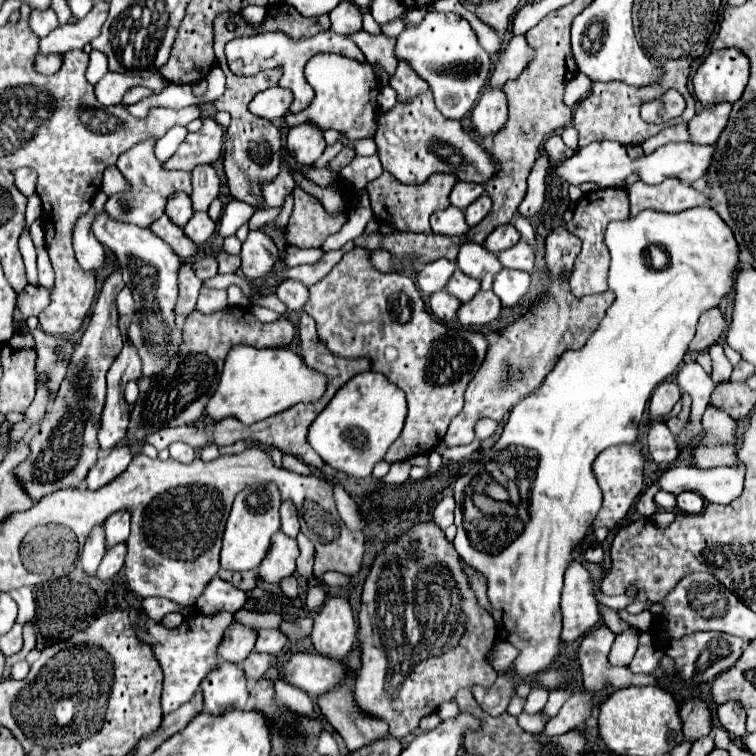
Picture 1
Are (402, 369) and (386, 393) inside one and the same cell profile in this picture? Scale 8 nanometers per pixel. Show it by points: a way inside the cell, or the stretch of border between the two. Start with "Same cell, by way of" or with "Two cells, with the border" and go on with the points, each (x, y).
Two cells, with the border (372, 369), (375, 372), (385, 374), (395, 386), (398, 386), (405, 393), (408, 404), (408, 414), (403, 431), (397, 440), (393, 442), (383, 460)

